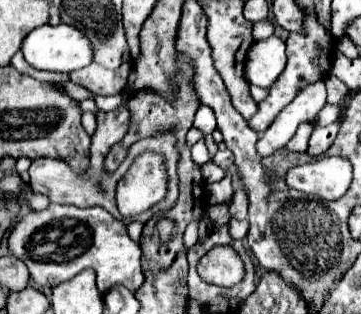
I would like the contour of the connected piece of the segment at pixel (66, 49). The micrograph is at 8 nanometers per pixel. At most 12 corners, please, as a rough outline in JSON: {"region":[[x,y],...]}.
{"region":[[72,25],[26,35],[24,59],[38,71],[70,73],[92,61],[90,41]]}

